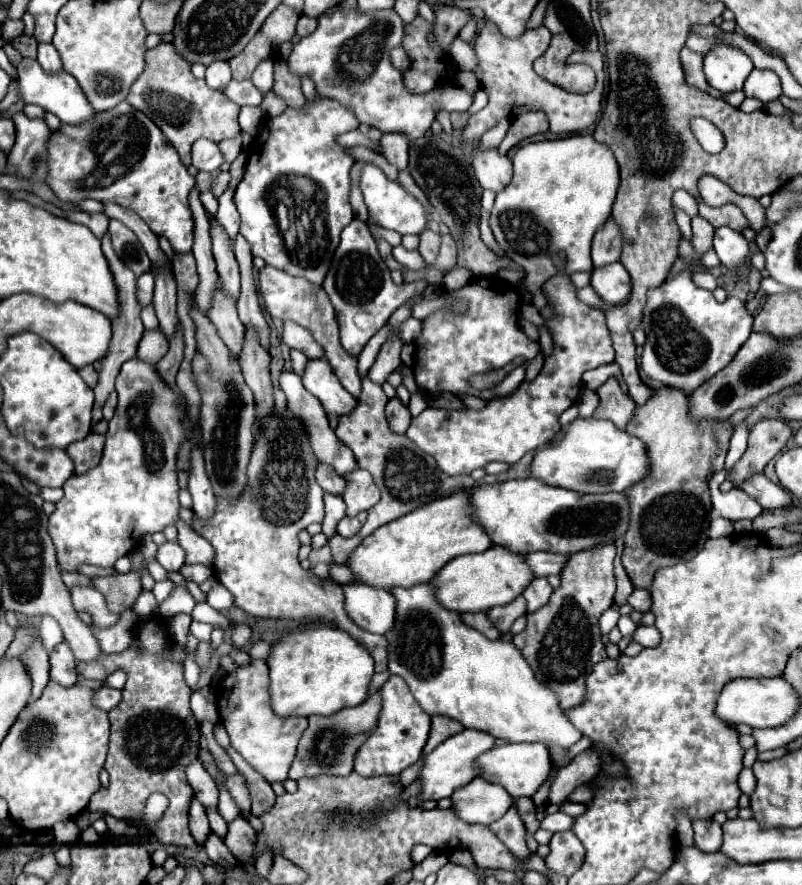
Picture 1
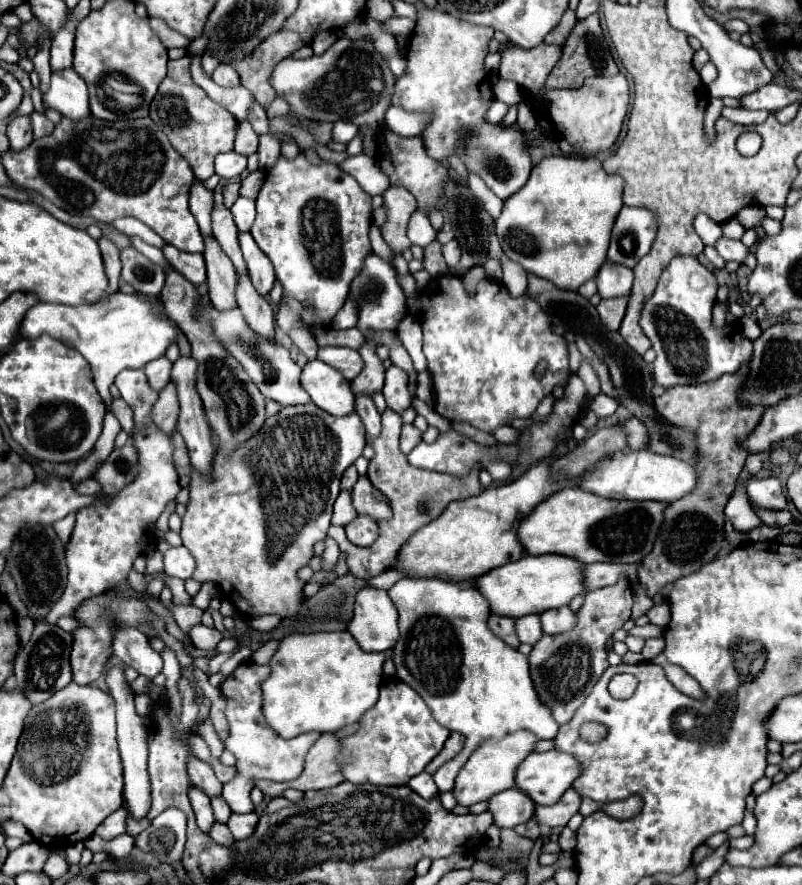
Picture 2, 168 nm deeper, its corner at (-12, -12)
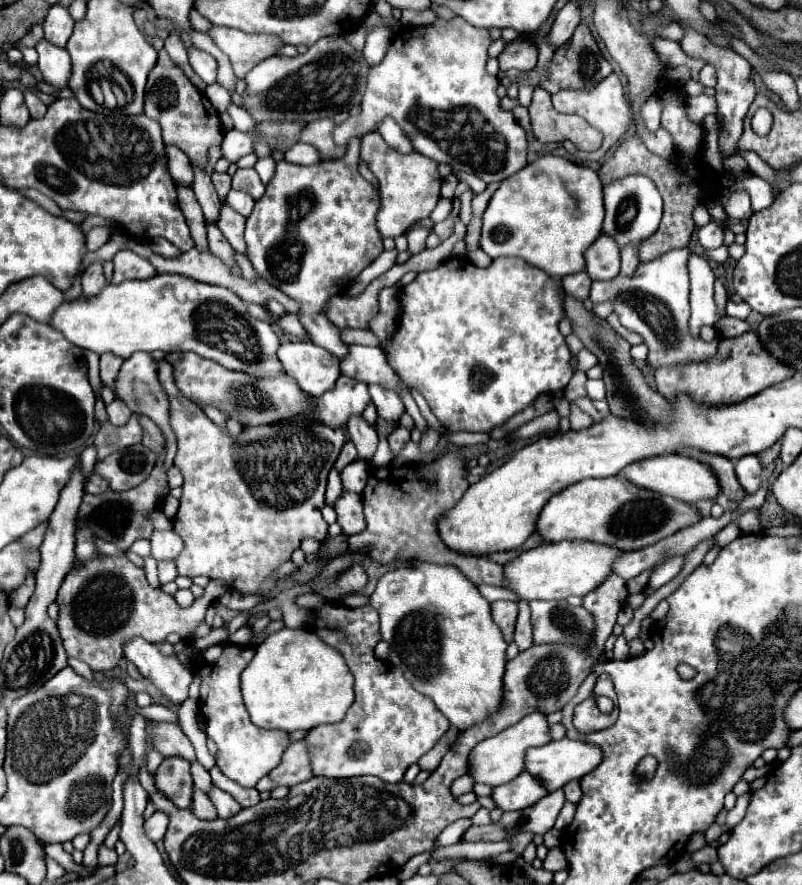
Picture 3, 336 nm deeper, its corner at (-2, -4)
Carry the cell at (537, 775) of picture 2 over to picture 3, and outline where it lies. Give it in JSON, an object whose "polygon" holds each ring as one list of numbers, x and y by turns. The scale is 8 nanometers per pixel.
{"polygon":[[566,737,560,741,550,741,544,747,534,747,526,751,526,771,530,771,532,777,540,779,548,791,556,791,572,779,582,779,586,773,596,769,600,761,602,753,596,745,584,741,570,741]]}

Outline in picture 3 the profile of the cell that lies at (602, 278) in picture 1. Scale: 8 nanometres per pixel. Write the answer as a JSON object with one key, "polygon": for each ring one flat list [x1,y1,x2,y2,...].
{"polygon":[[600,235,584,253,586,273,592,281,610,281,620,271,620,249,614,239]]}

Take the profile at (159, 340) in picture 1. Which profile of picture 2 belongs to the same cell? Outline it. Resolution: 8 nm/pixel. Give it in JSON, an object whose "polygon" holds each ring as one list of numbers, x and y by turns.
{"polygon":[[158,357,144,367,144,373,148,377,148,385,158,393,170,383,170,371,172,371,172,363,166,357]]}

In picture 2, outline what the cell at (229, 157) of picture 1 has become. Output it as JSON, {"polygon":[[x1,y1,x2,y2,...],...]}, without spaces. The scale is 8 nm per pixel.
{"polygon":[[247,120,238,121,234,150,248,157,257,151,258,143,258,135,252,129,251,124]]}

